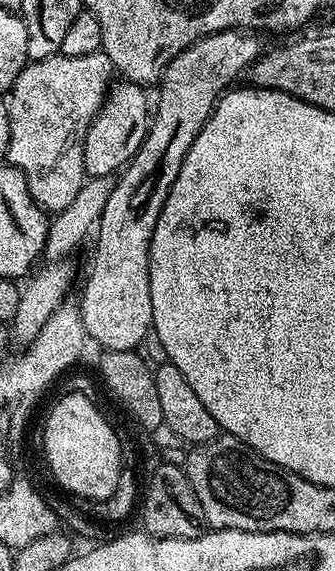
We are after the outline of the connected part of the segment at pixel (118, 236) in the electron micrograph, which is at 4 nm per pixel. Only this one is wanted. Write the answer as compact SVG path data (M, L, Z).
M236 29L233 31L218 31L212 35L207 35L203 39L191 43L185 50L177 57L173 57L173 61L169 64L166 71L163 72L161 86L159 91L159 104L154 104L153 118L150 120L147 128L147 136L143 138L143 144L137 149L137 153L127 162L126 167L123 168L121 174L115 180L115 188L113 193L109 193L109 199L105 202L104 211L100 215L97 224L97 230L94 232L95 237L95 252L91 255L91 272L87 275L87 284L83 287L83 297L77 301L77 306L80 311L81 321L84 323L86 331L86 338L93 344L100 343L100 348L109 351L134 351L142 348L143 338L146 335L152 334L153 328L151 322L153 321L153 297L149 293L149 249L151 248L151 238L153 237L153 229L157 225L157 217L161 217L161 209L165 205L165 197L169 197L169 189L173 185L173 181L177 177L177 173L181 173L181 161L185 157L185 153L189 149L189 145L193 145L193 141L197 137L197 133L205 125L205 121L211 115L211 110L215 104L219 102L220 95L228 90L236 82L235 78L242 76L247 68L259 58L261 54L261 46L259 47L258 34L252 33L247 29Z

